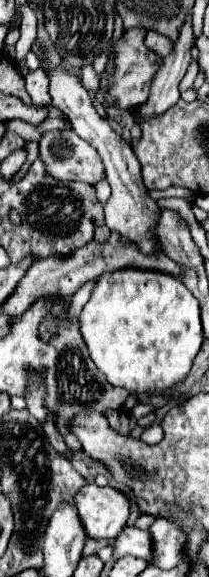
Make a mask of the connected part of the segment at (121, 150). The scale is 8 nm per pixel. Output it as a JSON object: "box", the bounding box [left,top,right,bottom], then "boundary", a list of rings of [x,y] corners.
{"box":[46,66,160,254],"boundary":[[[62,66],[46,70],[46,76],[50,80],[48,90],[50,90],[50,96],[52,96],[52,106],[60,108],[68,116],[68,120],[72,124],[72,130],[80,138],[90,142],[98,150],[98,154],[104,162],[106,180],[112,189],[111,195],[104,206],[105,224],[111,231],[124,234],[126,238],[136,242],[138,248],[144,254],[152,254],[152,252],[160,250],[160,244],[152,234],[152,228],[156,226],[160,208],[158,208],[156,200],[152,200],[146,192],[146,186],[144,186],[142,174],[140,174],[140,162],[138,162],[136,154],[132,152],[130,144],[122,136],[118,136],[102,116],[98,116],[98,112],[92,106],[92,96],[82,86],[78,76],[70,74]]]}

